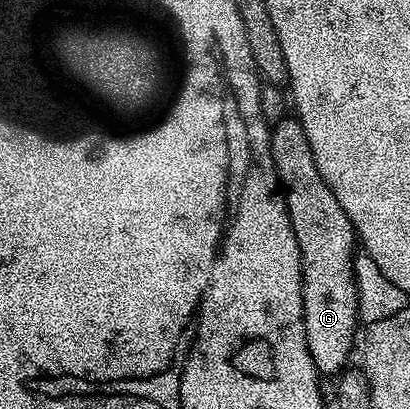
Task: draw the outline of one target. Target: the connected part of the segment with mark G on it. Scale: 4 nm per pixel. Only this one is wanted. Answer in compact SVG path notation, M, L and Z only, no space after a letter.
M297 118L283 120L270 129L271 157L279 175L283 196L287 200L289 218L293 226L293 234L297 238L297 246L303 263L303 321L305 322L305 338L309 346L309 354L313 358L315 368L320 374L335 372L339 374L348 367L347 359L351 351L356 351L357 336L355 328L360 327L357 314L357 282L355 281L355 254L357 237L355 228L349 222L345 210L341 210L341 202L333 198L333 190L321 178L321 170L317 170L317 162L313 162L313 150L309 146L309 138L305 138L305 130Z

